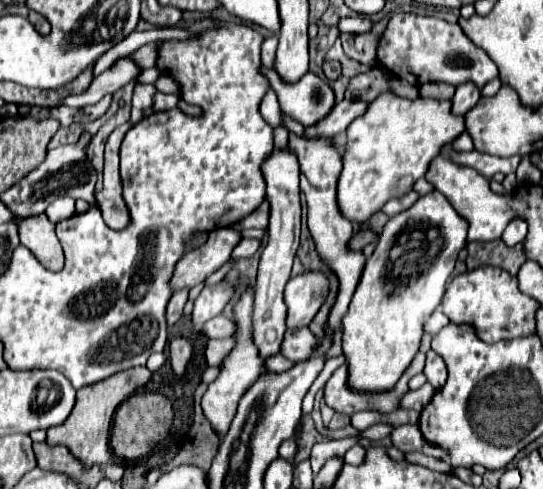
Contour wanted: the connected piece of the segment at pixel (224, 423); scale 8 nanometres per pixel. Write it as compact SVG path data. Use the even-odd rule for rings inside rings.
M244 290L240 296L240 302L234 308L236 326L238 326L238 330L234 334L236 350L232 350L232 356L228 356L222 362L220 376L208 386L208 390L202 398L202 410L220 436L224 436L228 432L228 426L236 414L236 406L238 406L240 398L258 380L258 374L260 374L260 362L256 358L256 346L252 346L252 310L254 310L254 296L250 290Z

